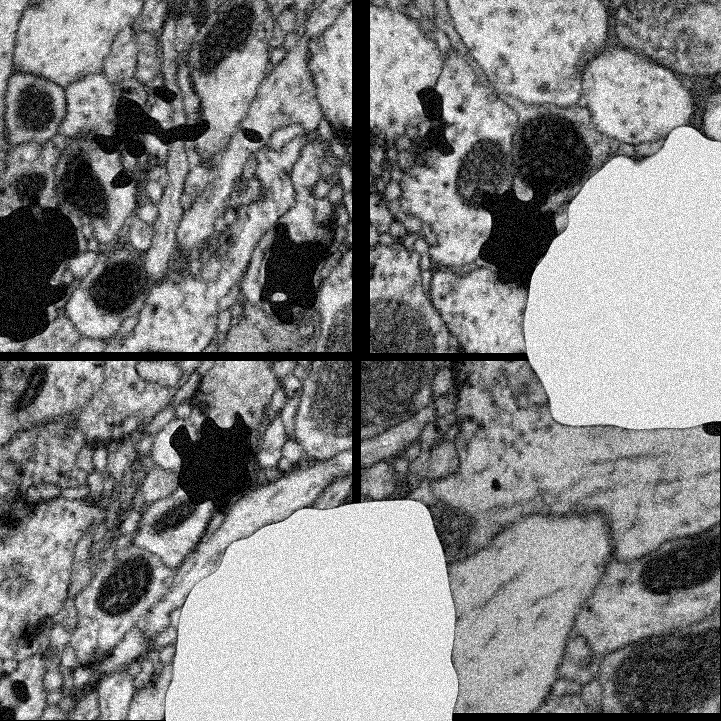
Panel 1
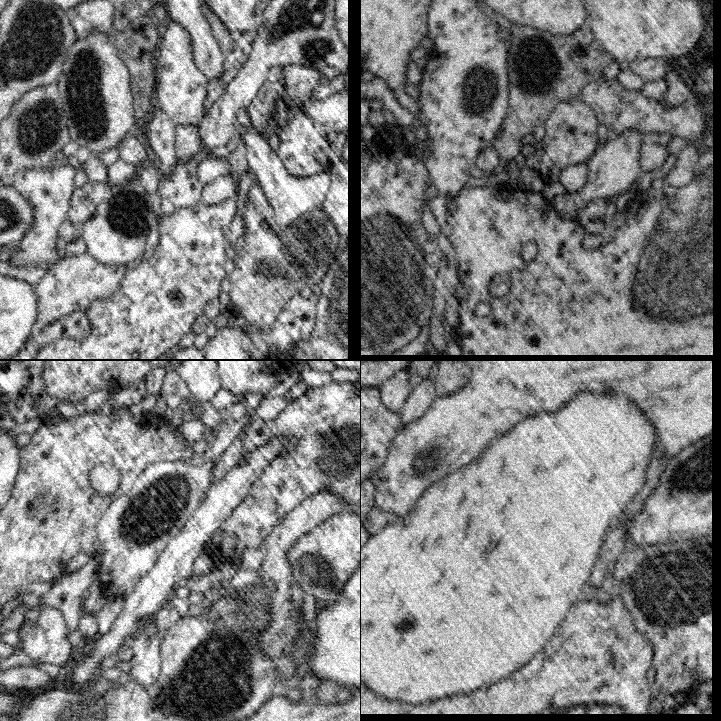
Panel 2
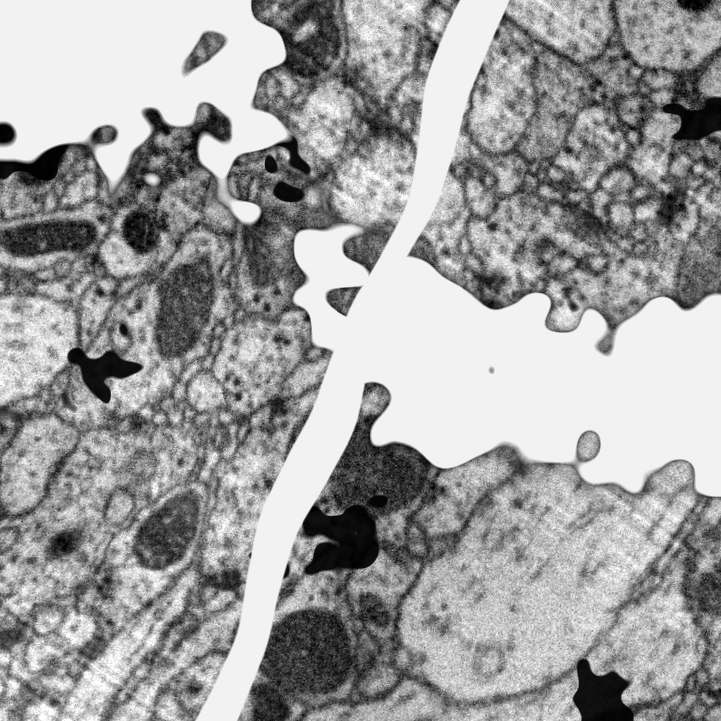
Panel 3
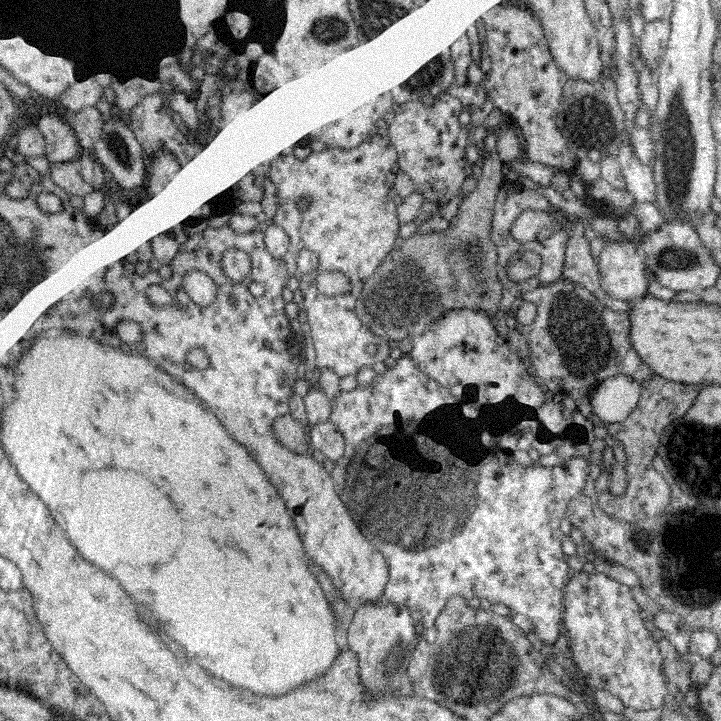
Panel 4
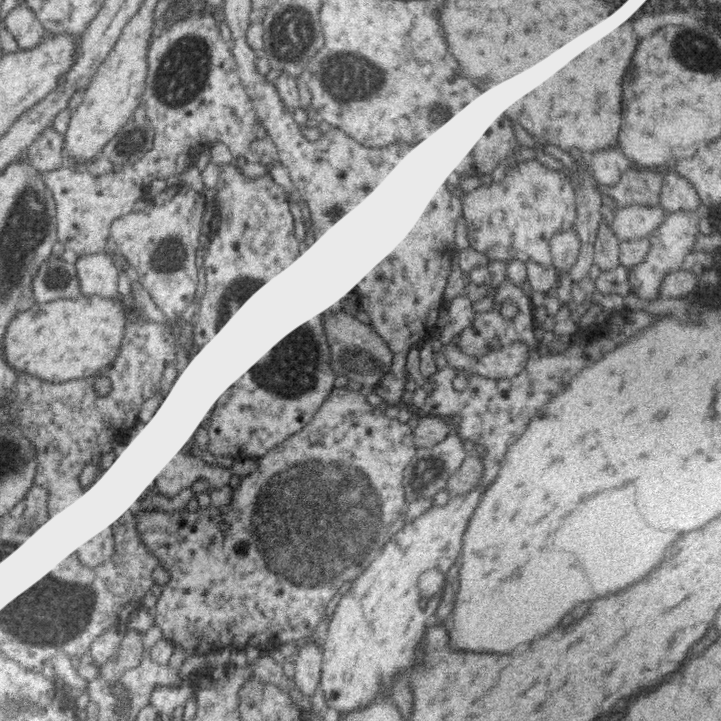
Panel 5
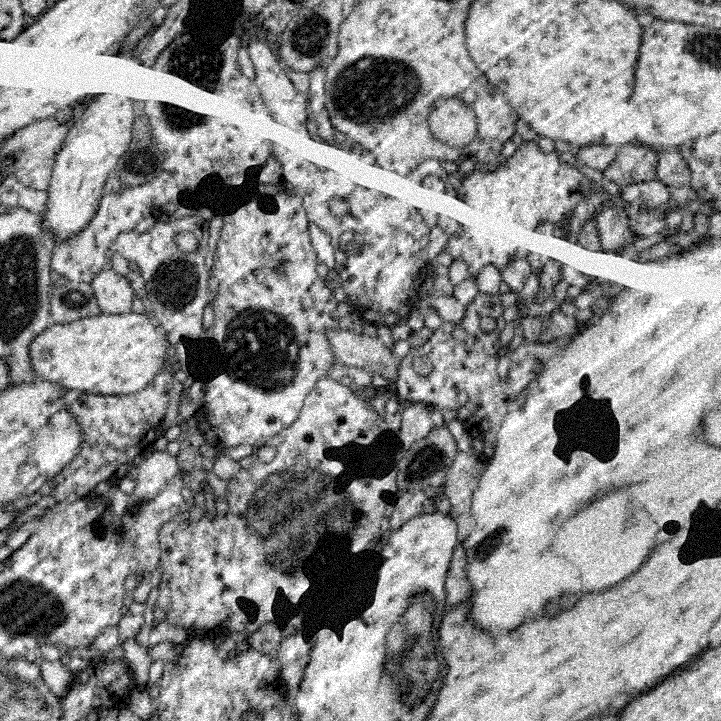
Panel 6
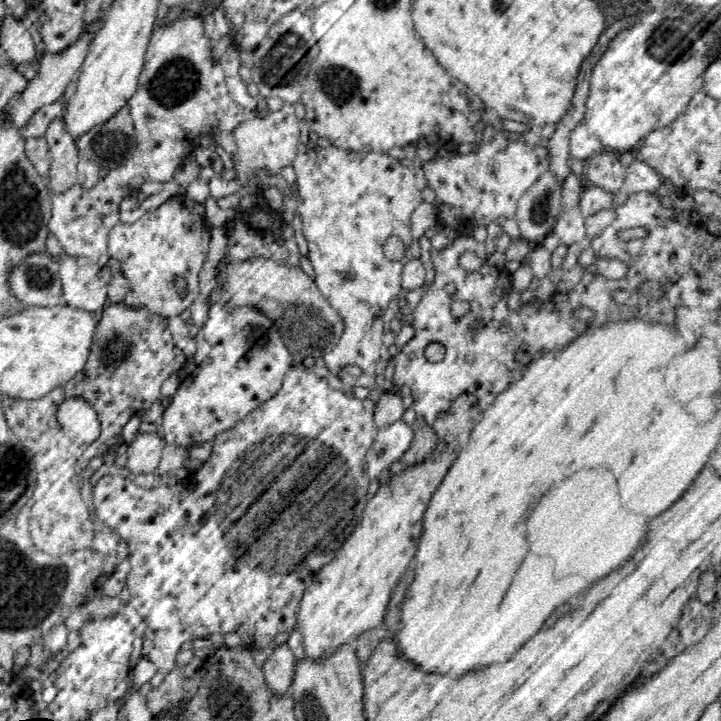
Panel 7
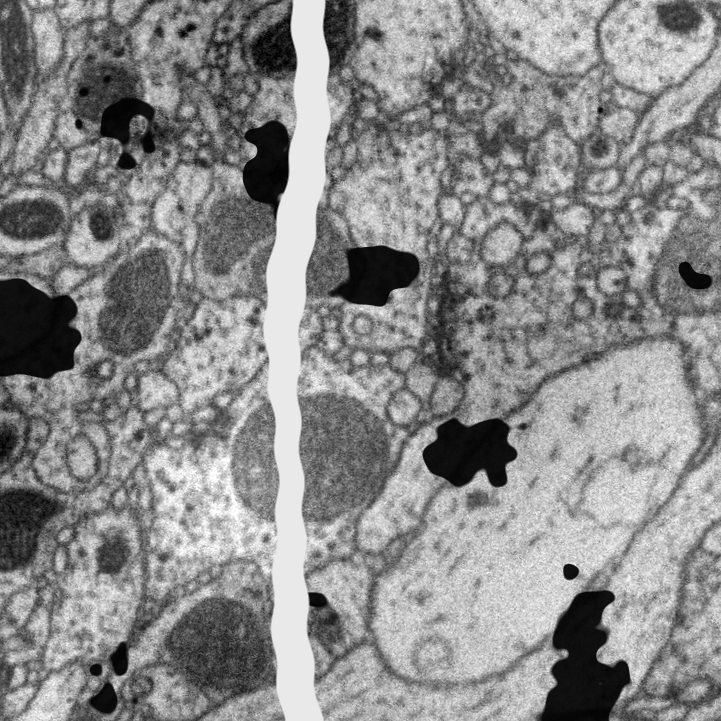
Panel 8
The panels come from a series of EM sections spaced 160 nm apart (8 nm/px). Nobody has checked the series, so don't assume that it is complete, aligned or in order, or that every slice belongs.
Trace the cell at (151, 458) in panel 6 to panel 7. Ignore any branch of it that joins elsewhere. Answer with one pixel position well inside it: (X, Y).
(143, 453)

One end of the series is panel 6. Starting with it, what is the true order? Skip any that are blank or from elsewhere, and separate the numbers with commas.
6, 5, 7, 4, 8, 3, 2, 1

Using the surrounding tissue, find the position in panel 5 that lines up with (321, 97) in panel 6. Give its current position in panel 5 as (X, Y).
(303, 86)

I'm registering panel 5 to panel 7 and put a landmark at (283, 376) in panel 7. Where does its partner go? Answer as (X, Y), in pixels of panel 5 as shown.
(318, 396)

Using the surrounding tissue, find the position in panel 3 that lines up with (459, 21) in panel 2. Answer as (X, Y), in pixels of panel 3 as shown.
(442, 20)

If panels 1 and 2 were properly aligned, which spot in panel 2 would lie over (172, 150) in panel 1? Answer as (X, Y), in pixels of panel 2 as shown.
(177, 78)

